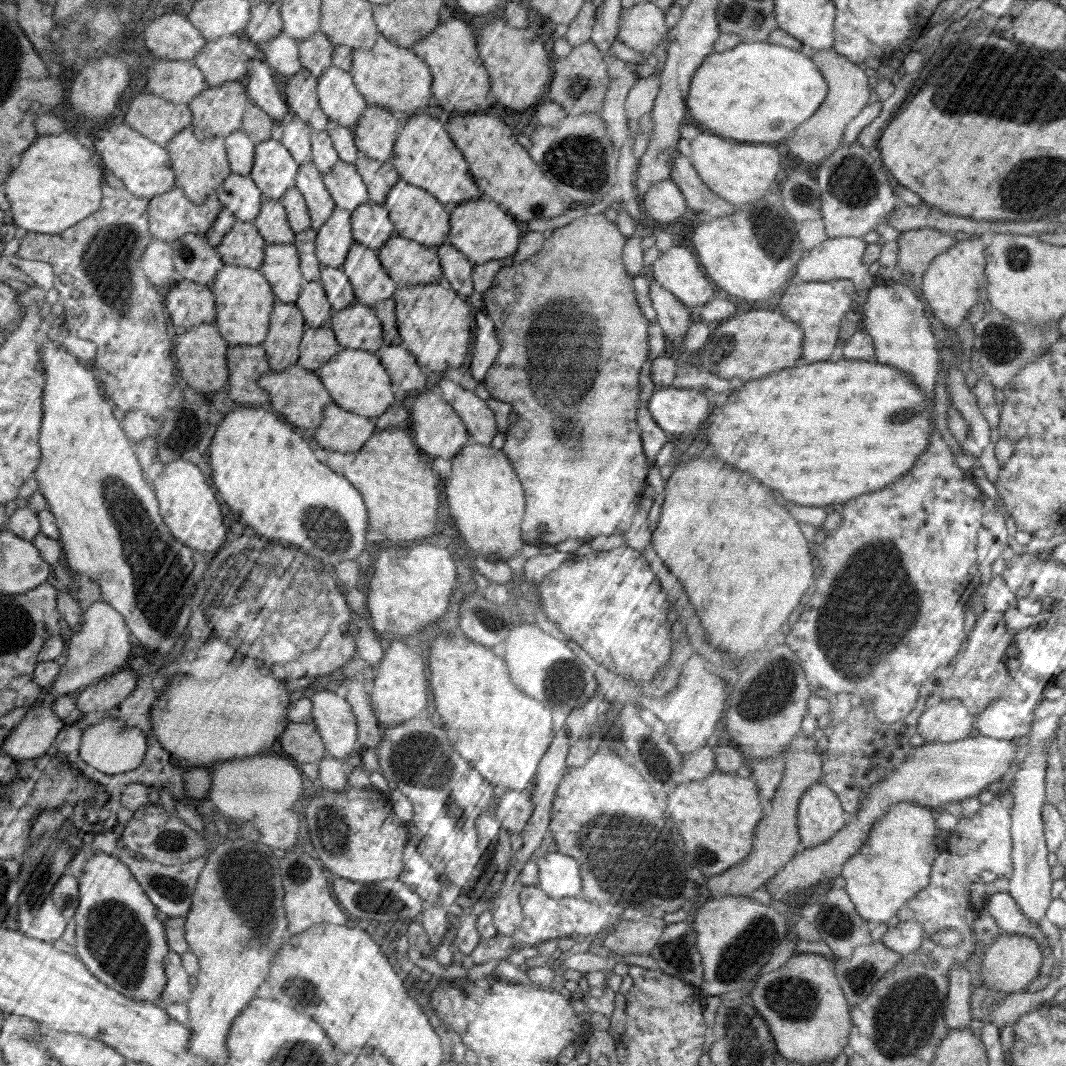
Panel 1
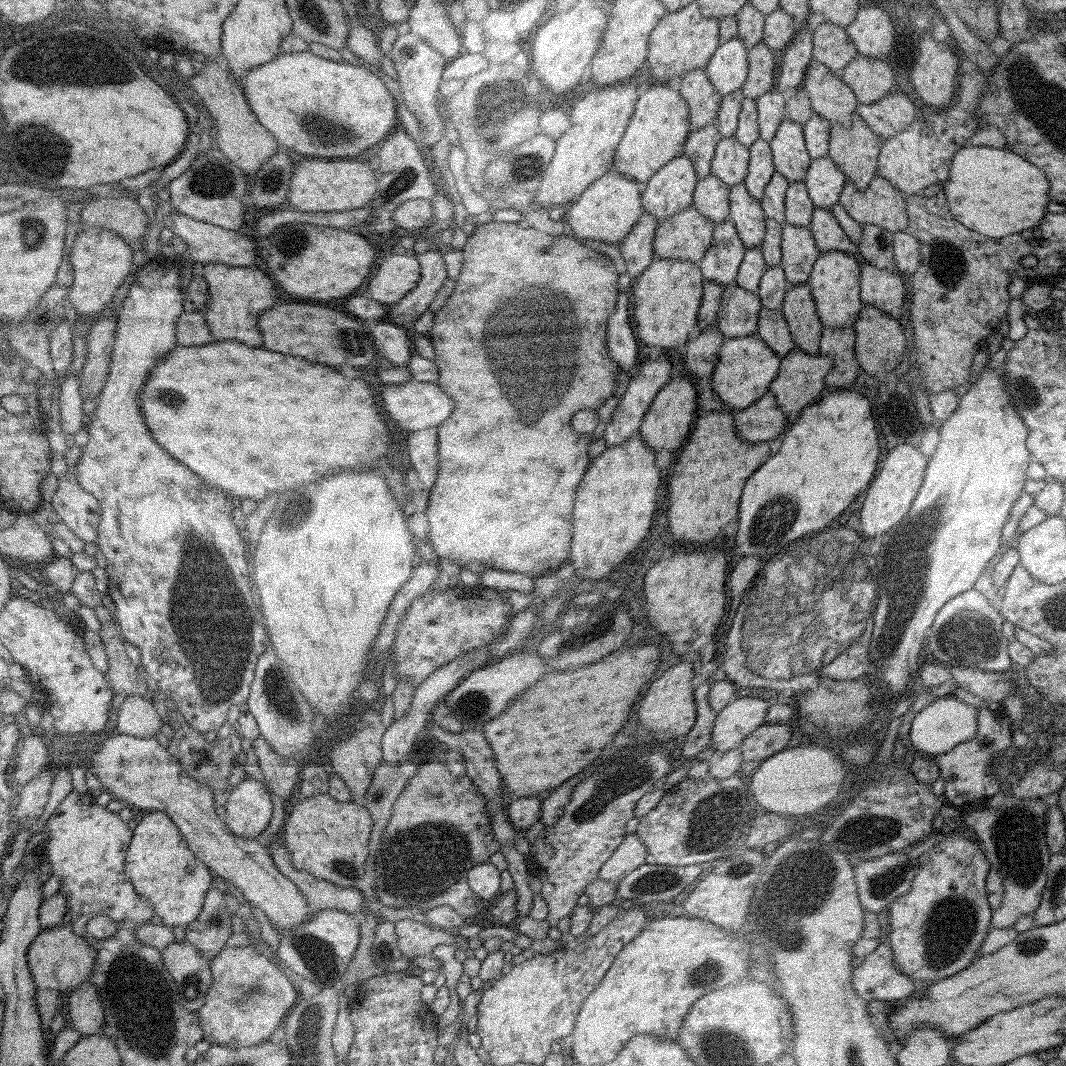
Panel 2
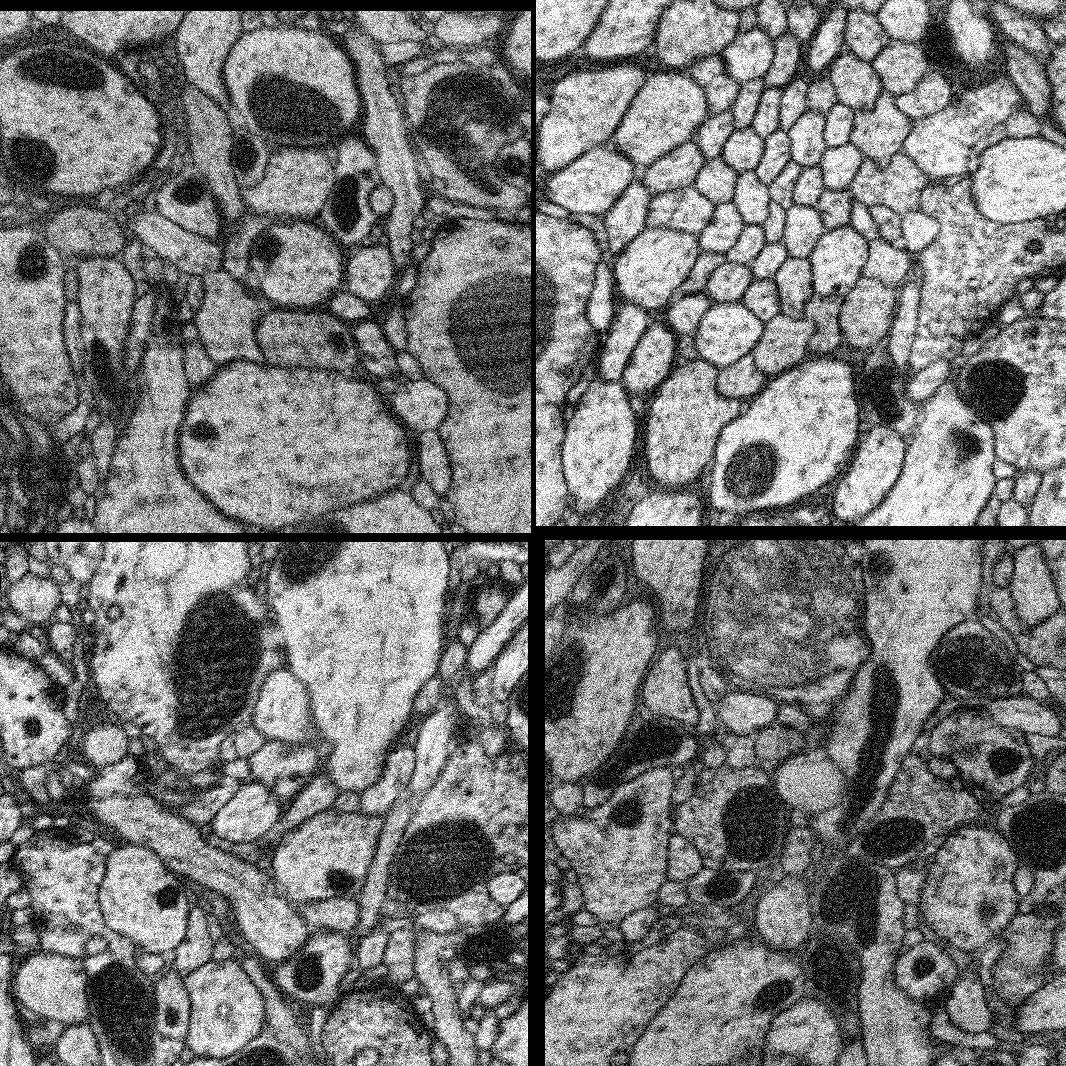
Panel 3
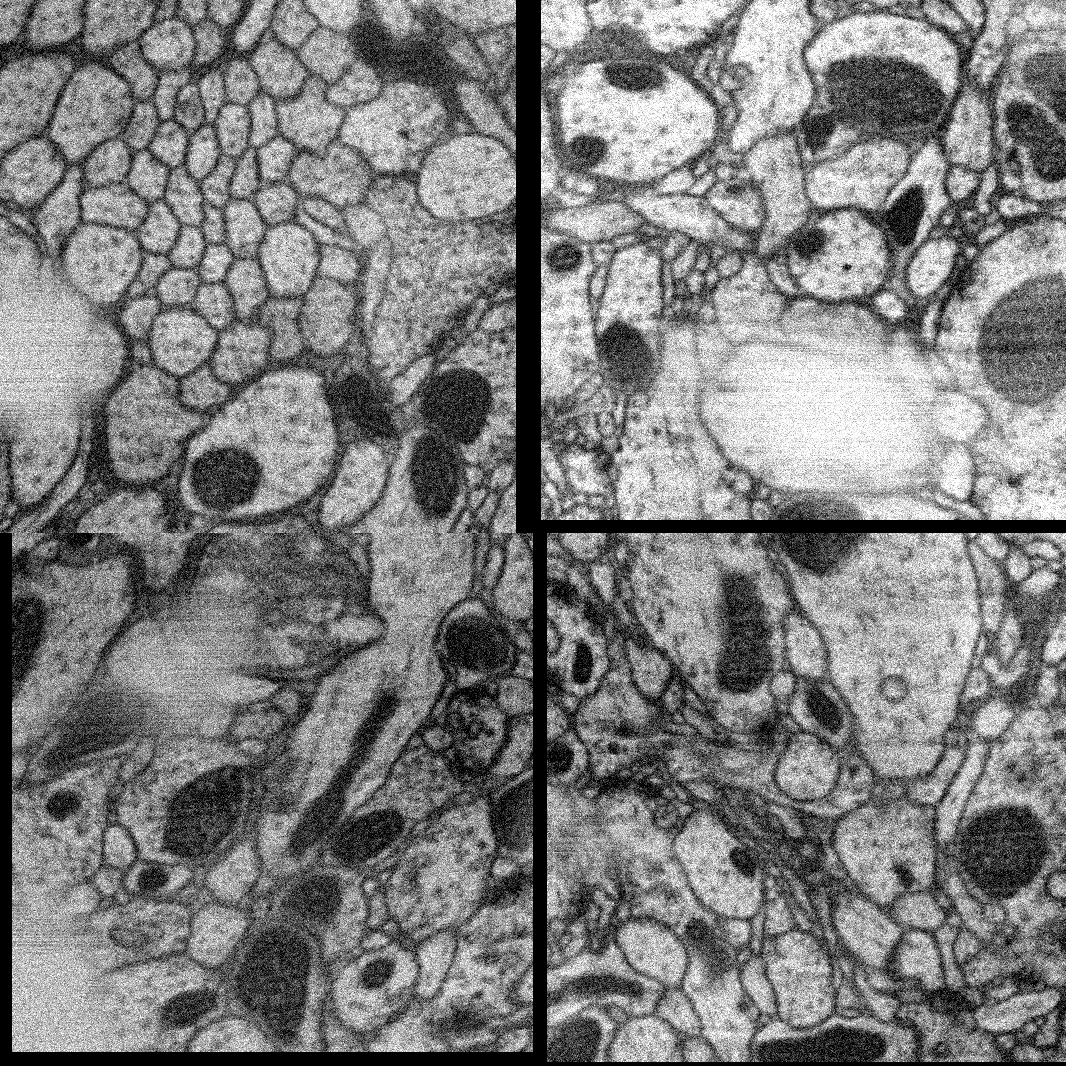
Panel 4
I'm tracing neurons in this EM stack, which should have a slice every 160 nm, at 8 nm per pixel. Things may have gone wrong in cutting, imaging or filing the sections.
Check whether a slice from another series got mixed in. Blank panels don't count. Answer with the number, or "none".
none

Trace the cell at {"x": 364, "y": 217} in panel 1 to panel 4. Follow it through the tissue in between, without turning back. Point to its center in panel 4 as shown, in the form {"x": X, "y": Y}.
{"x": 148, "y": 180}

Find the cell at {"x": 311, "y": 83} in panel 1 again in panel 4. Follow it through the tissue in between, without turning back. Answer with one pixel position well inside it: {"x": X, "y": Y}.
{"x": 210, "y": 40}

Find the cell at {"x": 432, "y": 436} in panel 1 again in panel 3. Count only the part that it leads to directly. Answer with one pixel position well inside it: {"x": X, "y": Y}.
{"x": 651, "y": 364}

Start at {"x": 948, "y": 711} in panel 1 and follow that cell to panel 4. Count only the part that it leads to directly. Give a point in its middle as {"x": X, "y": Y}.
{"x": 651, "y": 669}

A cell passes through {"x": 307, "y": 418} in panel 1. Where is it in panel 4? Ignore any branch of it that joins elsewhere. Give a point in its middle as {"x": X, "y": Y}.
{"x": 244, "y": 351}

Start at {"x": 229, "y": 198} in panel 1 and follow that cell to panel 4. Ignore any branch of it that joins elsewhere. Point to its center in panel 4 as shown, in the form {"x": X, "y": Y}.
{"x": 275, "y": 159}

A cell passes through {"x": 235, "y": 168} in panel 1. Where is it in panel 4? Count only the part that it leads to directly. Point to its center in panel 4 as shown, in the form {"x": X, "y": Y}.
{"x": 264, "y": 108}

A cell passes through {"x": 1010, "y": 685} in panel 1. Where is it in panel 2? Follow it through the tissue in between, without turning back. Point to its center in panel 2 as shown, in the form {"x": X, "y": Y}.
{"x": 124, "y": 676}

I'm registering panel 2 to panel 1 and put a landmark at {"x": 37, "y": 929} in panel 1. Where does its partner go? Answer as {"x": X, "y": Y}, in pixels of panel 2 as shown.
{"x": 1028, "y": 922}

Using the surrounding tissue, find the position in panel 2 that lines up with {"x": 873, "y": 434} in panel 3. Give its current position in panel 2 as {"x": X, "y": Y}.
{"x": 899, "y": 447}

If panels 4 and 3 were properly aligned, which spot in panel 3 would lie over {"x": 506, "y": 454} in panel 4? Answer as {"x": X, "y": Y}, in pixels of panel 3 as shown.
{"x": 1036, "y": 446}

